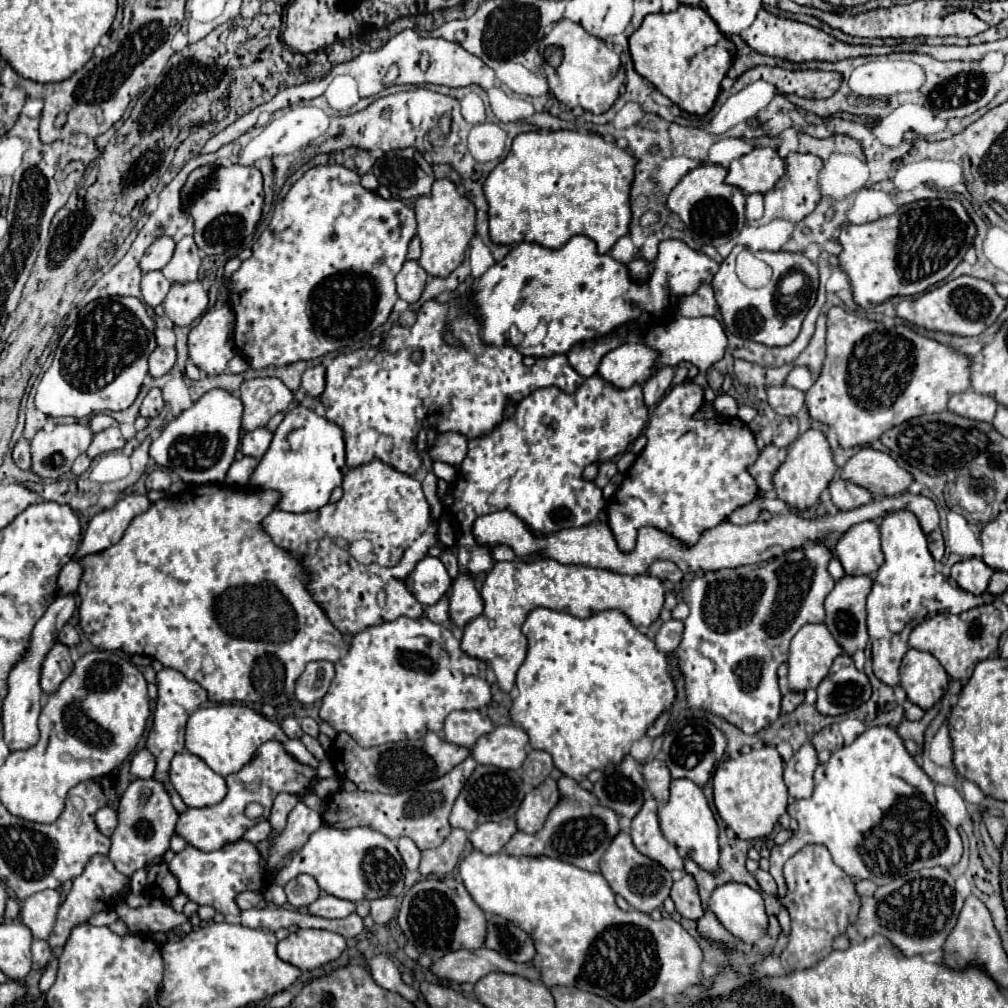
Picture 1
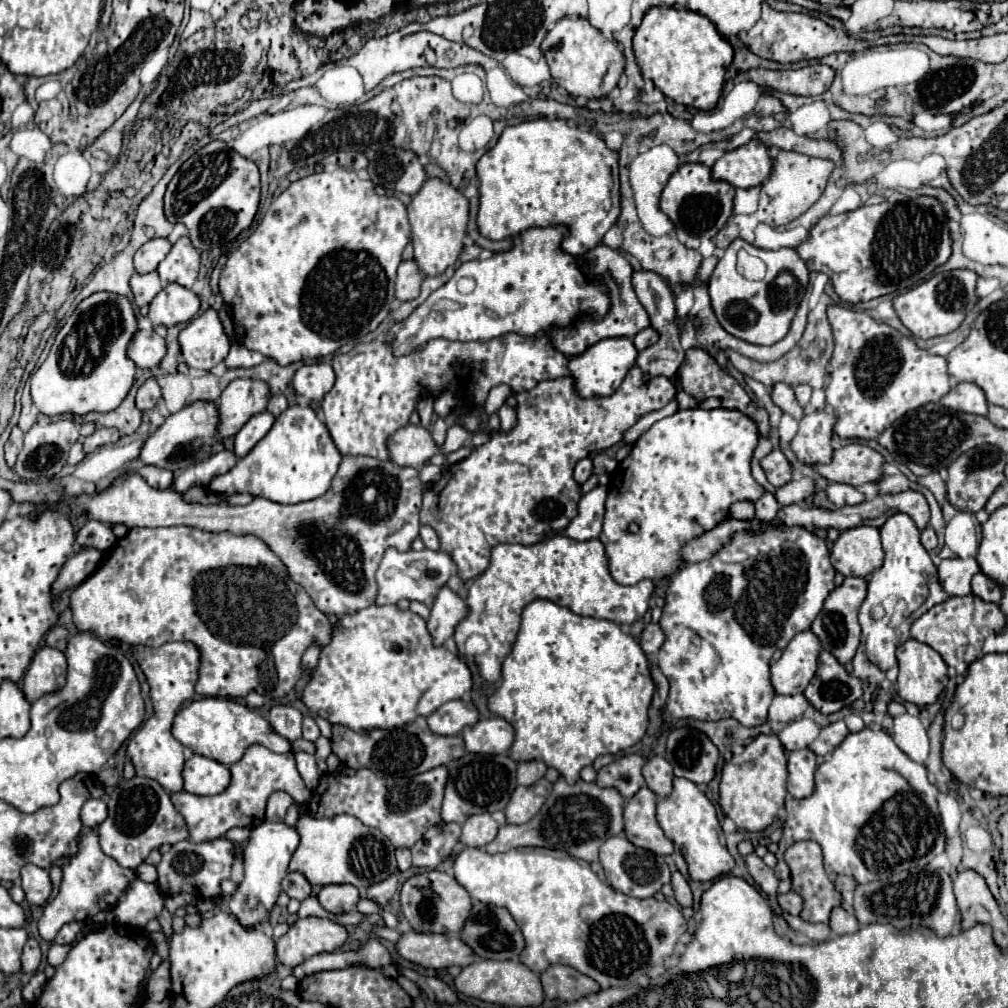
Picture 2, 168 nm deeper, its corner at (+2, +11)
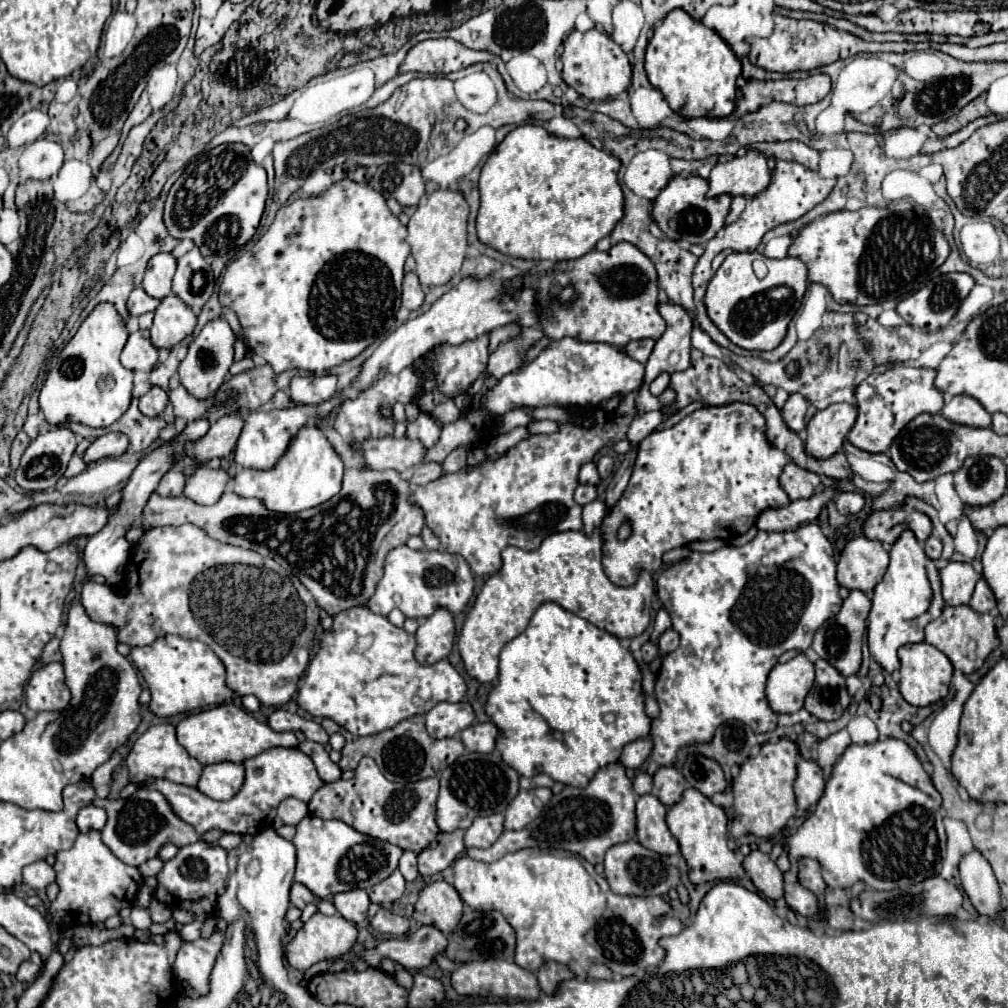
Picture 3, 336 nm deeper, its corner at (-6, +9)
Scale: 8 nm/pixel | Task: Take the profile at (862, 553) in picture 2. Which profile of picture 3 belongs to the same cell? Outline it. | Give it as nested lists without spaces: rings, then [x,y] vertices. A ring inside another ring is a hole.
[[[856,537],[846,543],[836,567],[840,587],[870,593],[888,569],[888,553],[880,541]]]

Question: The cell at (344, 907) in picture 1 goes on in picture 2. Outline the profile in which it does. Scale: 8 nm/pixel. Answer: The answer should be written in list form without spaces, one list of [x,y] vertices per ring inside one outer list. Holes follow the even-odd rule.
[[[326,885],[318,893],[318,901],[326,911],[342,913],[356,909],[360,891],[354,885]]]

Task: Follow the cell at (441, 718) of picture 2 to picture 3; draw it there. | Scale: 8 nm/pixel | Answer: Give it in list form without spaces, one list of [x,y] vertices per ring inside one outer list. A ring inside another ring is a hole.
[[[468,701],[460,703],[438,703],[426,713],[426,731],[432,739],[456,737],[462,729],[470,727],[474,721],[474,711]]]

